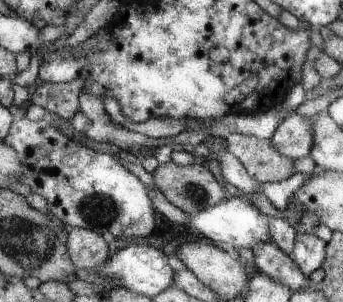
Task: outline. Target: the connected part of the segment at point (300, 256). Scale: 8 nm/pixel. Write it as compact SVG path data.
M296 234L295 248L290 256L297 268L308 277L320 269L325 260L326 242L312 234Z

